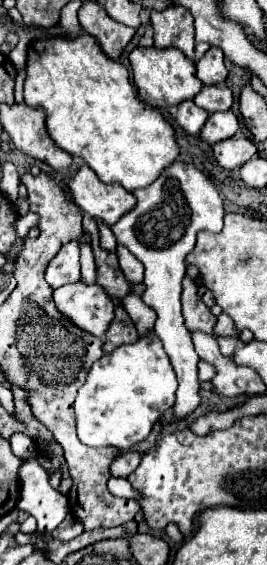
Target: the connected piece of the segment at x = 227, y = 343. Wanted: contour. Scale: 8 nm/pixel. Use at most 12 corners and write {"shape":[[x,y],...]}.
{"shape":[[218,336],[220,352],[232,356],[240,341],[237,338]]}

